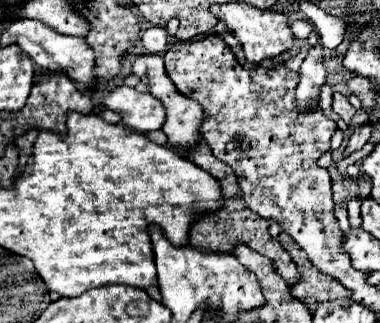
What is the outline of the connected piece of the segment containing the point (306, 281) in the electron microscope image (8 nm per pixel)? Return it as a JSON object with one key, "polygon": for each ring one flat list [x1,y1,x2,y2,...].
{"polygon":[[303,254,303,264,297,264,297,270,299,270,301,278,297,284,291,286,291,294,305,304,329,302,329,300,351,296,351,290,343,288,343,284,339,284,339,280,335,280,333,276,327,276,327,274,319,272,315,266,311,266,305,254]]}

